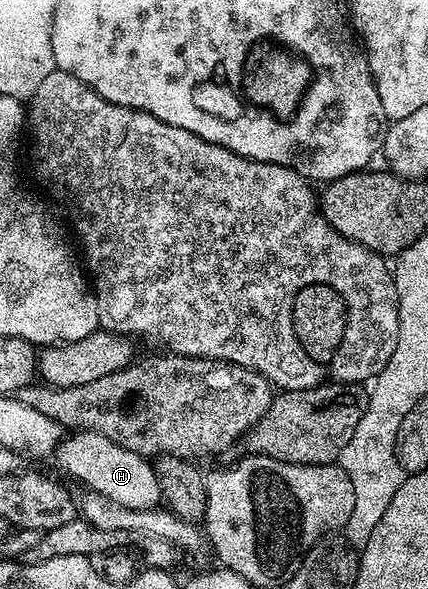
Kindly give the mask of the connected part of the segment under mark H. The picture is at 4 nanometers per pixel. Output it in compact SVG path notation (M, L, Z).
M77 428L66 433L57 445L56 458L63 473L78 478L92 493L107 496L123 508L151 510L161 502L157 471L150 459L115 444L115 440L107 440L99 432Z

